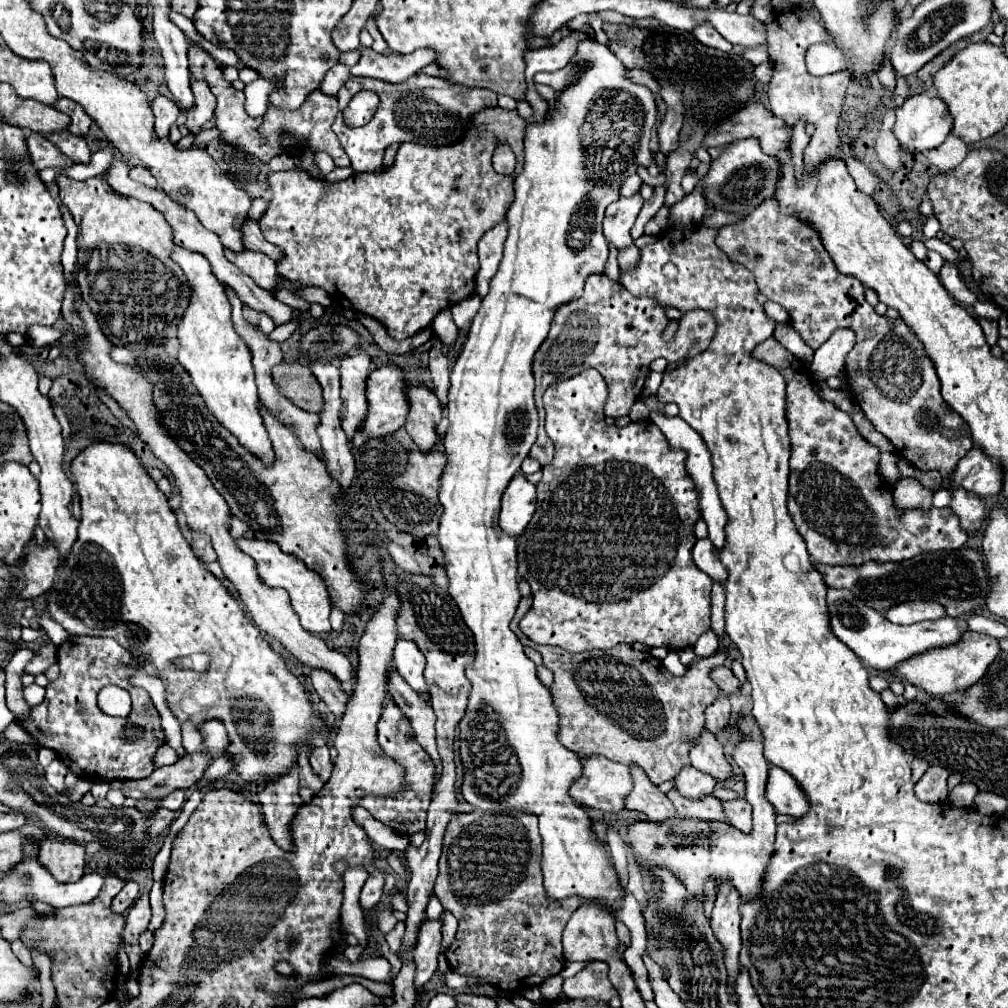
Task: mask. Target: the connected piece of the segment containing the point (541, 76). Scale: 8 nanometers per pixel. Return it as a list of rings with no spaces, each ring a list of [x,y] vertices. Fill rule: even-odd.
[[[572,61],[568,63],[564,69],[560,71],[554,71],[554,73],[536,73],[534,75],[534,81],[536,83],[544,83],[544,85],[550,85],[556,93],[562,93],[564,89],[568,89],[570,85],[576,83],[576,79],[590,67],[590,63],[578,63],[578,61]]]

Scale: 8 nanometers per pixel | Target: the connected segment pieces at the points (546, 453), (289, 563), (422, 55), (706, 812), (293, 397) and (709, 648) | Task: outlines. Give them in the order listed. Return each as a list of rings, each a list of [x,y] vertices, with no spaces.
[[[592,275],[586,279],[586,293],[580,299],[574,299],[562,307],[558,307],[552,327],[544,343],[534,355],[532,373],[536,381],[534,397],[540,413],[540,433],[534,443],[530,457],[540,465],[548,465],[554,457],[552,439],[544,433],[544,405],[542,395],[548,385],[556,381],[566,381],[580,371],[594,367],[600,371],[608,385],[608,399],[604,405],[604,415],[622,417],[628,415],[634,401],[642,395],[646,369],[656,357],[668,359],[668,363],[676,363],[686,355],[698,355],[704,347],[710,345],[712,335],[716,333],[716,319],[710,311],[688,311],[682,315],[676,335],[672,341],[662,339],[662,331],[666,329],[666,315],[662,307],[652,297],[636,297],[628,289],[624,289],[618,281],[602,275]]]
[[[236,539],[236,545],[240,551],[244,551],[246,555],[250,555],[256,561],[258,567],[258,577],[264,585],[268,587],[282,587],[288,595],[290,595],[290,603],[294,613],[300,619],[300,625],[310,631],[310,633],[330,633],[330,595],[326,591],[326,585],[322,581],[320,575],[316,575],[312,569],[308,569],[304,565],[304,561],[296,559],[294,555],[286,555],[280,551],[280,547],[276,547],[276,543],[272,541],[260,541],[260,539]]]
[[[364,47],[360,51],[360,61],[350,67],[350,73],[354,77],[372,77],[382,79],[390,83],[400,83],[412,75],[416,75],[424,65],[432,63],[434,55],[428,49],[418,49],[410,55],[398,55],[398,53],[376,53],[374,49]]]
[[[672,789],[668,793],[668,799],[674,803],[676,813],[684,819],[696,819],[696,821],[708,821],[708,823],[712,823],[712,821],[730,823],[728,817],[724,815],[722,803],[712,795],[700,799],[700,803],[690,803],[690,799],[684,799],[676,789]]]
[[[284,361],[272,369],[272,377],[282,395],[290,399],[296,407],[308,413],[318,413],[322,409],[320,385],[306,365],[298,361]]]
[[[710,629],[710,631],[706,631],[698,641],[696,641],[696,645],[694,645],[696,649],[696,655],[698,657],[708,657],[708,655],[712,655],[718,647],[720,647],[720,641],[718,641],[718,635]]]

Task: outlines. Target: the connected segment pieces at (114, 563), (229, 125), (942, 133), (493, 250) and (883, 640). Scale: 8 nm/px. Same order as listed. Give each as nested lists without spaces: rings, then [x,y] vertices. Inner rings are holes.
[[[98,441],[98,443],[92,443],[90,447],[86,447],[70,465],[70,471],[72,471],[72,479],[78,487],[78,493],[80,493],[80,503],[82,503],[82,519],[80,519],[80,527],[78,527],[78,539],[76,543],[72,545],[72,551],[66,559],[66,563],[60,567],[60,573],[58,573],[58,579],[54,581],[54,587],[46,593],[46,609],[50,613],[50,617],[60,623],[70,635],[90,635],[90,637],[112,637],[116,639],[124,649],[130,651],[130,655],[134,659],[140,659],[140,663],[146,663],[146,665],[152,665],[160,675],[158,679],[162,679],[162,683],[166,685],[166,705],[170,707],[170,711],[174,713],[174,717],[184,723],[184,721],[192,721],[196,725],[196,729],[200,729],[200,725],[208,719],[218,719],[224,723],[226,731],[228,731],[228,747],[224,749],[224,753],[232,759],[234,763],[234,771],[242,777],[244,783],[252,783],[252,785],[260,785],[260,783],[270,783],[270,781],[276,781],[278,777],[284,777],[290,773],[292,767],[296,767],[298,763],[298,749],[300,747],[306,747],[310,741],[314,739],[322,739],[330,727],[328,723],[312,709],[310,705],[310,699],[306,697],[306,691],[304,691],[304,685],[300,683],[300,679],[296,675],[292,675],[288,669],[286,669],[286,663],[284,663],[284,657],[278,655],[270,643],[266,641],[266,637],[262,635],[262,631],[250,621],[250,617],[246,615],[246,611],[242,609],[238,597],[234,597],[230,593],[230,589],[218,579],[214,577],[210,571],[206,571],[202,567],[202,563],[196,559],[196,555],[192,553],[190,549],[190,543],[186,541],[186,537],[182,535],[180,527],[178,527],[178,521],[176,521],[176,515],[172,513],[172,509],[168,507],[168,501],[164,497],[164,493],[156,487],[156,481],[150,479],[150,475],[144,471],[140,459],[134,455],[134,451],[130,451],[130,447],[126,445],[118,445],[118,443],[104,443],[104,441]],[[192,653],[206,653],[210,657],[210,663],[208,663],[208,671],[206,673],[194,673],[194,671],[188,671],[188,669],[180,669],[176,667],[176,659],[178,657],[188,657]]]
[[[190,45],[188,57],[190,57],[190,73],[200,75],[200,79],[208,79],[208,85],[210,85],[212,93],[216,95],[216,101],[218,101],[218,105],[216,105],[216,129],[220,131],[224,141],[228,141],[228,143],[238,141],[240,147],[246,153],[250,153],[250,155],[258,157],[260,161],[268,163],[272,157],[284,153],[284,149],[280,147],[280,135],[290,133],[290,135],[300,137],[312,151],[330,153],[338,167],[348,167],[350,165],[350,159],[348,159],[346,151],[340,147],[340,143],[338,143],[338,139],[332,131],[332,121],[338,113],[336,97],[328,97],[328,95],[320,95],[320,91],[312,91],[298,111],[280,111],[278,107],[268,107],[268,113],[264,117],[252,119],[244,111],[244,93],[232,89],[232,85],[224,81],[222,69],[218,65],[214,65],[216,61],[208,53],[204,53],[196,45]]]
[[[918,93],[908,97],[898,109],[896,109],[896,125],[894,135],[900,141],[902,147],[906,147],[912,153],[922,153],[926,149],[938,147],[952,129],[952,117],[948,113],[948,107],[942,99],[930,97],[928,93]]]
[[[504,217],[502,223],[494,225],[490,231],[482,235],[478,241],[478,257],[480,257],[480,269],[476,273],[476,295],[484,297],[488,293],[488,283],[494,277],[498,263],[502,259],[502,245],[508,235],[508,221]]]
[[[828,587],[826,603],[828,603],[832,633],[842,643],[846,643],[860,657],[860,661],[866,667],[872,667],[878,671],[892,671],[898,663],[902,663],[910,655],[918,655],[918,653],[924,653],[928,649],[952,645],[962,637],[964,631],[968,631],[966,621],[960,617],[920,621],[914,625],[888,623],[888,619],[884,619],[882,613],[878,613],[876,609],[870,609],[862,599],[854,597],[852,591],[846,591],[846,589]]]

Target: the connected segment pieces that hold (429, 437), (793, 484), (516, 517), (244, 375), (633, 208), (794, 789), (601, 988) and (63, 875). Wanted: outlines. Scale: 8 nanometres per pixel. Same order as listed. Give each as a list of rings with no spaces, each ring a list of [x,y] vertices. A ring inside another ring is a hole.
[[[408,385],[406,387],[408,397],[408,415],[404,429],[410,435],[410,439],[418,445],[422,451],[432,451],[438,445],[438,437],[434,427],[442,419],[442,409],[432,393],[432,389],[424,385]]]
[[[768,339],[752,351],[754,359],[760,359],[772,367],[776,367],[786,379],[786,419],[788,419],[788,435],[792,443],[790,453],[790,491],[788,491],[788,513],[792,521],[806,541],[808,553],[812,559],[820,559],[830,565],[862,565],[866,561],[876,563],[896,563],[904,559],[912,559],[920,553],[930,551],[954,551],[960,549],[968,535],[960,531],[960,521],[952,515],[950,507],[944,509],[906,509],[896,511],[894,497],[888,493],[888,483],[878,475],[880,451],[870,445],[852,423],[850,415],[836,409],[832,403],[822,401],[810,379],[810,371],[788,353],[778,341]]]
[[[522,473],[512,479],[504,497],[500,511],[500,529],[510,537],[522,537],[526,525],[530,523],[536,509],[536,487],[524,479]]]
[[[184,247],[172,249],[172,261],[176,261],[184,275],[188,277],[188,285],[192,289],[190,305],[184,311],[178,323],[178,361],[190,373],[192,383],[208,403],[208,409],[216,415],[216,419],[234,435],[238,441],[260,457],[266,465],[272,463],[274,451],[266,433],[266,427],[258,413],[258,395],[254,383],[252,369],[252,353],[244,339],[234,331],[230,317],[230,301],[224,287],[210,271],[210,263],[204,255],[188,251]]]
[[[638,191],[632,197],[620,197],[618,201],[608,205],[606,217],[604,217],[604,237],[610,243],[614,243],[618,249],[632,245],[630,229],[640,213],[642,203],[644,203],[644,199]]]
[[[770,767],[768,783],[766,783],[766,797],[772,803],[776,813],[800,817],[808,811],[808,799],[798,789],[798,783],[778,767]]]
[[[590,961],[584,971],[574,975],[572,979],[566,979],[564,995],[570,999],[594,997],[608,1003],[616,995],[616,989],[608,979],[608,965],[600,961]]]
[[[48,839],[48,843],[42,843],[38,859],[58,883],[74,883],[84,875],[86,853],[82,845]]]

